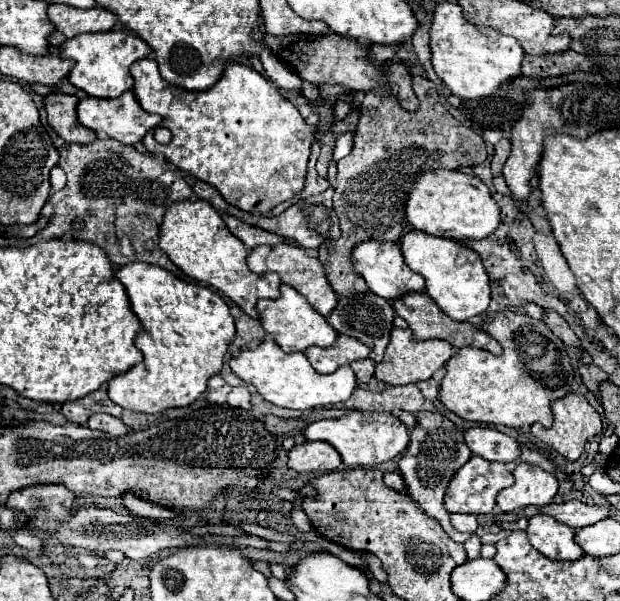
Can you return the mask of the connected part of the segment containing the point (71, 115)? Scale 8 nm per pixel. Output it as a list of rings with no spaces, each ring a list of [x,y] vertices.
[[[58,92],[58,94],[46,96],[44,104],[46,104],[46,114],[48,114],[48,124],[56,130],[60,138],[74,144],[88,144],[96,140],[96,134],[84,128],[76,120],[76,104],[78,104],[76,96]]]

